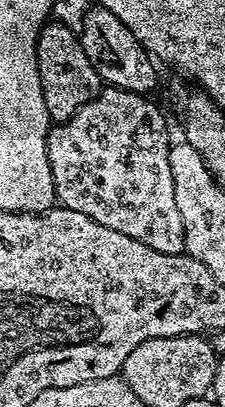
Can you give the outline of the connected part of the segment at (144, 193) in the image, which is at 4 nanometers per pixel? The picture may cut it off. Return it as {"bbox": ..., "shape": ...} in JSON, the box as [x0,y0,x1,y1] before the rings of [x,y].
{"bbox":[47,86,185,255],"shape":[[[106,86],[66,123],[50,126],[47,157],[51,161],[56,202],[60,206],[87,213],[87,217],[99,221],[99,225],[127,233],[127,237],[135,237],[135,241],[143,241],[143,245],[151,245],[151,249],[159,253],[180,255],[185,251],[185,230],[179,205],[175,205],[175,181],[171,181],[169,127],[164,113],[151,100],[133,91]]]}

